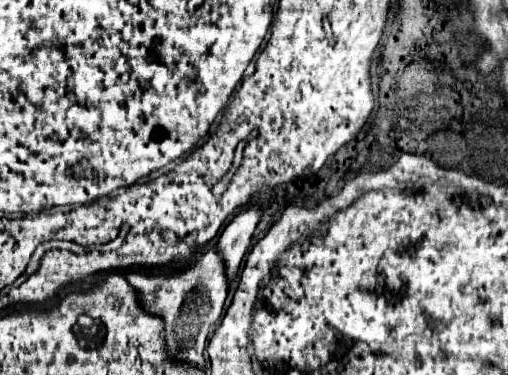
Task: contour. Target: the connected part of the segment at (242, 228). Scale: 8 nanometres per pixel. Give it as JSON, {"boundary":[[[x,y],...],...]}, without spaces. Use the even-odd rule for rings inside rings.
{"boundary":[[[250,205],[242,213],[238,213],[220,235],[218,245],[220,245],[220,253],[224,255],[224,263],[228,267],[228,281],[234,279],[240,261],[252,243],[252,235],[254,229],[258,227],[260,217],[262,217],[262,207]]]}

